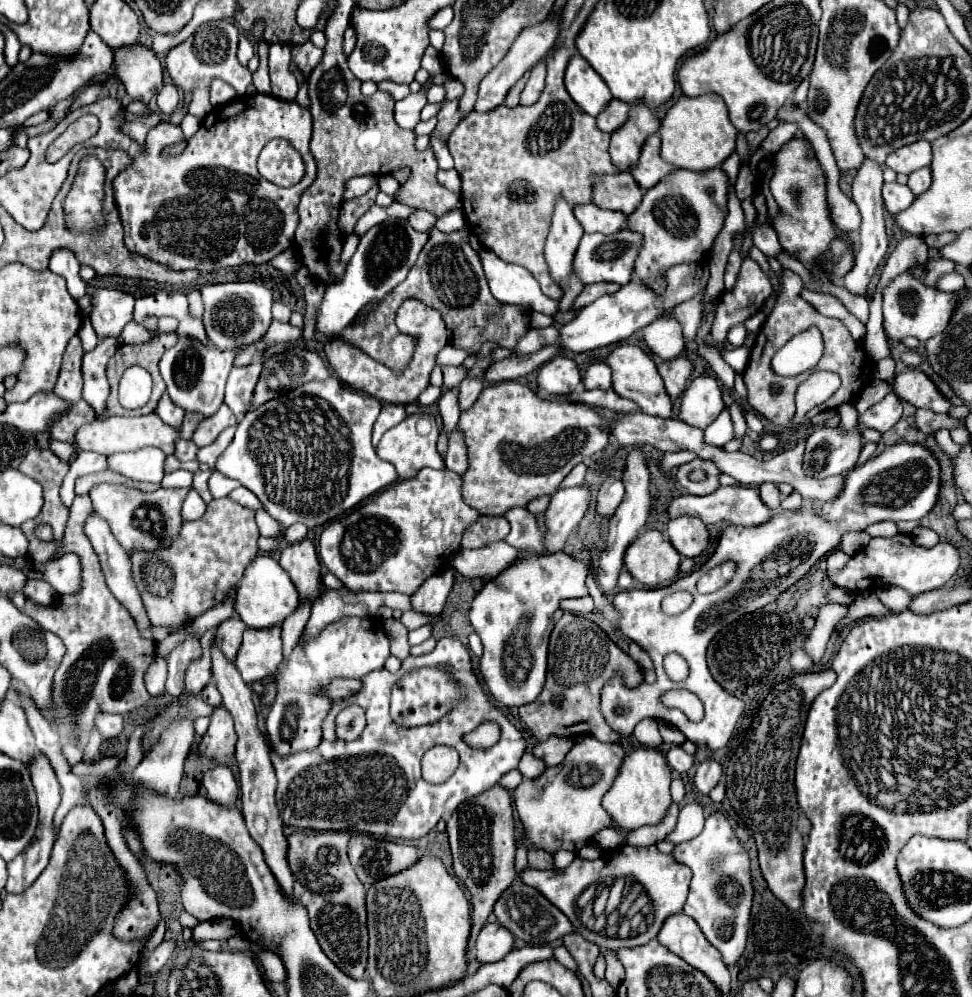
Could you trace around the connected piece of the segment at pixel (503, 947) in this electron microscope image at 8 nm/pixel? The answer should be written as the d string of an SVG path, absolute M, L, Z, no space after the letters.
M487 923L475 945L475 957L481 963L493 963L503 959L513 949L513 935L499 923Z

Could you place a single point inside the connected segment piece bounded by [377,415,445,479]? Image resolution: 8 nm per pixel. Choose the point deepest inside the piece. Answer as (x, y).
(402, 446)

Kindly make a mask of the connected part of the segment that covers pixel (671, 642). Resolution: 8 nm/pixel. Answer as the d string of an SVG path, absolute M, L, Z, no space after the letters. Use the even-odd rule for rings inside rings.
M895 443L885 447L877 457L869 459L865 465L853 469L847 473L845 489L839 495L839 499L831 503L817 501L815 511L813 507L803 507L797 513L779 511L773 515L765 527L733 527L729 525L717 543L715 553L695 571L689 575L677 579L675 583L659 589L631 589L631 591L619 591L613 597L613 605L621 611L621 631L633 639L643 651L649 653L649 657L655 663L657 683L655 685L639 685L635 689L625 687L620 674L615 674L601 691L601 713L607 719L609 727L621 735L631 737L635 725L643 717L651 719L663 719L671 725L675 725L689 741L693 743L705 743L709 749L721 749L729 743L731 733L735 729L737 719L741 717L745 705L737 697L729 695L721 685L715 683L707 669L705 651L709 641L715 637L715 633L721 627L727 627L735 619L743 617L745 613L757 611L765 607L767 603L775 601L785 589L789 589L795 581L799 581L817 559L833 551L841 535L845 531L863 531L871 523L879 521L909 521L909 519L923 519L939 501L941 493L941 465L937 457L931 453L929 447L919 443ZM721 561L735 561L739 563L739 569L735 577L719 591L711 595L701 595L697 591L697 579L711 567L715 567ZM673 591L689 591L693 595L693 603L687 611L669 617L661 611L661 599L667 593ZM667 653L679 653L689 663L689 677L683 683L673 683L665 669L663 669L663 657ZM669 689L687 689L695 693L703 707L705 717L699 723L693 723L685 717L679 709L667 709L661 705L659 697L663 691ZM625 707L627 711L617 715L615 709Z

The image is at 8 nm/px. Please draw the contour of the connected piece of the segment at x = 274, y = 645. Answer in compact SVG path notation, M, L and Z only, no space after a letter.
M281 627L245 629L243 643L239 647L235 665L245 683L259 681L277 671L281 665Z

